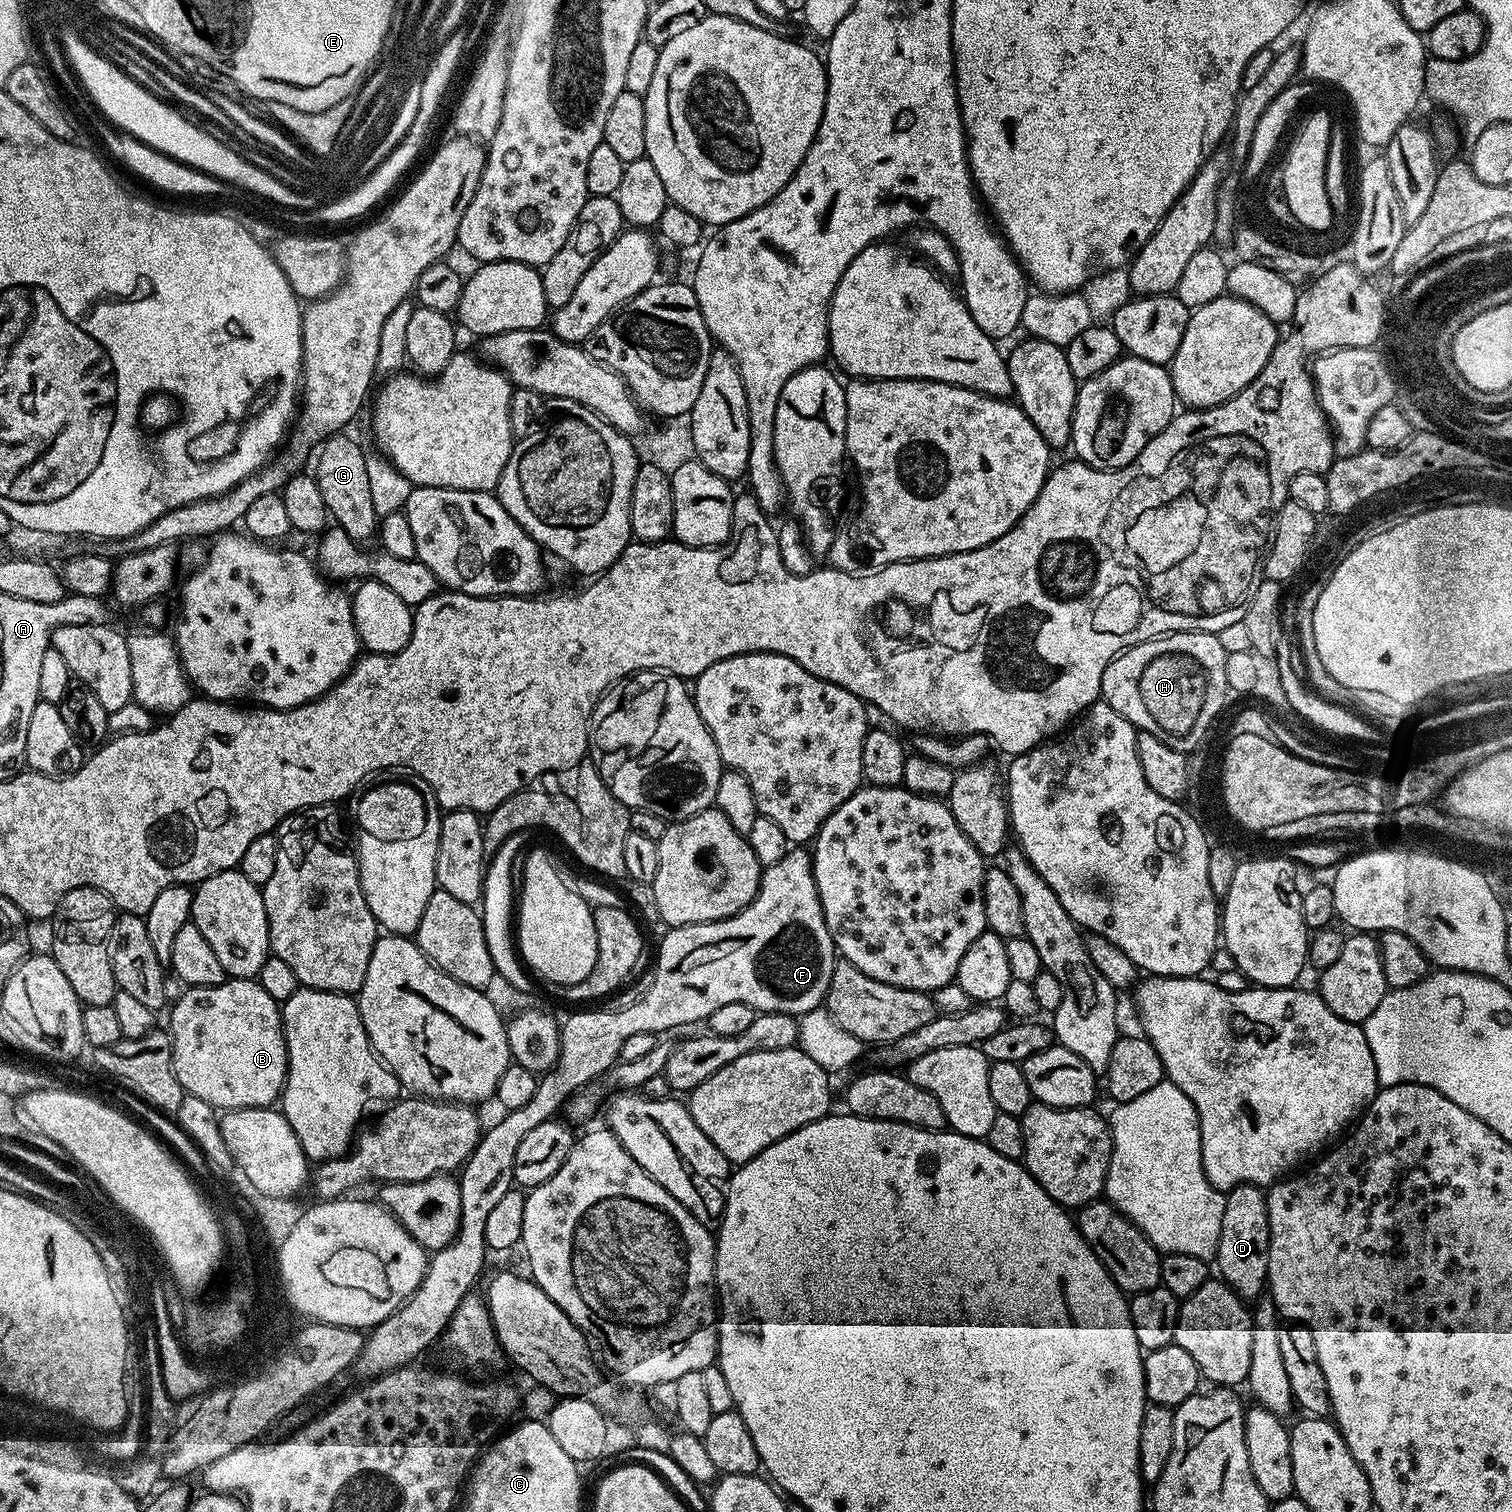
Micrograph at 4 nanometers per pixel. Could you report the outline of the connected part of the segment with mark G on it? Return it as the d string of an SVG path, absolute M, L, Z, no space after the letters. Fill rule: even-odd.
M337 434L328 437L320 445L315 460L314 475L318 490L322 490L322 498L326 498L328 515L334 521L335 527L346 530L346 534L350 534L350 538L357 542L368 542L364 540L370 539L371 536L373 539L378 532L378 517L374 502L370 498L365 449L360 449L348 434Z

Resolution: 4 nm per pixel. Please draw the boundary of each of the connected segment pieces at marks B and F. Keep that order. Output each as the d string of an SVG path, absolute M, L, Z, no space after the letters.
M228 978L218 986L188 986L183 991L172 1008L170 1035L174 1078L178 1078L185 1093L194 1098L202 1098L202 1102L210 1102L217 1110L273 1107L281 1099L288 1073L288 1051L281 1005L270 998L270 994L266 994L266 990L262 990L256 980Z
M793 847L782 858L782 862L774 862L774 866L764 868L760 873L760 888L756 897L738 914L725 920L715 920L705 924L683 924L680 928L669 927L668 933L660 940L660 953L654 956L656 973L652 976L652 985L637 998L633 1004L625 1008L604 1008L601 1012L572 1012L560 1024L560 1057L556 1065L543 1073L536 1081L534 1095L530 1102L518 1106L518 1110L504 1112L501 1120L492 1129L485 1131L472 1157L459 1169L460 1186L460 1225L456 1237L442 1250L431 1253L428 1257L428 1269L422 1278L420 1288L404 1304L394 1310L390 1318L386 1318L367 1333L364 1349L356 1361L355 1371L365 1372L365 1377L381 1376L393 1368L411 1365L432 1343L443 1337L448 1328L454 1310L473 1291L476 1279L484 1268L484 1252L486 1253L486 1218L498 1206L498 1202L507 1192L513 1191L514 1154L522 1138L534 1130L534 1126L542 1126L542 1122L553 1119L556 1111L567 1105L573 1094L579 1093L583 1084L605 1075L613 1064L620 1060L622 1042L633 1034L663 1034L671 1028L680 1028L683 1024L696 1024L707 1021L718 1006L726 1006L726 1002L746 1002L746 1006L755 1008L757 1013L781 1012L794 1017L805 1016L825 1003L830 978L838 963L836 944L832 941L830 930L826 926L826 918L822 910L822 902L818 898L818 886L814 882L811 855L803 847Z

